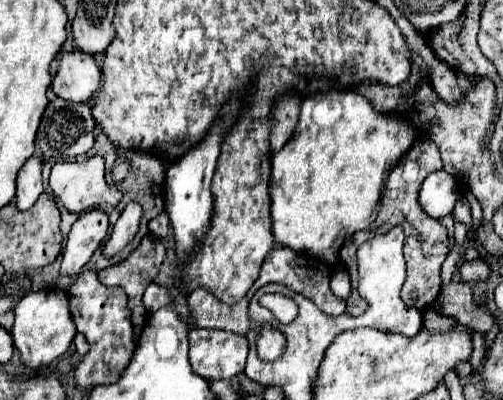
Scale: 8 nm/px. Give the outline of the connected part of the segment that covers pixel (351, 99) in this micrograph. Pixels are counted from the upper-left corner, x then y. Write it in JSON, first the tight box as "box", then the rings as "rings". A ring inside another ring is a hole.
{"box":[271,90,417,266],"rings":[[[349,90],[335,92],[343,106],[339,120],[323,128],[313,120],[313,104],[315,98],[305,98],[301,104],[299,124],[291,136],[291,140],[271,158],[271,218],[273,218],[273,236],[279,246],[291,248],[295,252],[307,252],[329,266],[337,264],[339,250],[347,236],[357,230],[369,228],[379,212],[379,198],[385,186],[385,175],[391,168],[399,164],[403,154],[415,144],[417,130],[409,120],[397,120],[395,114],[381,114],[373,110],[371,102]]]}

